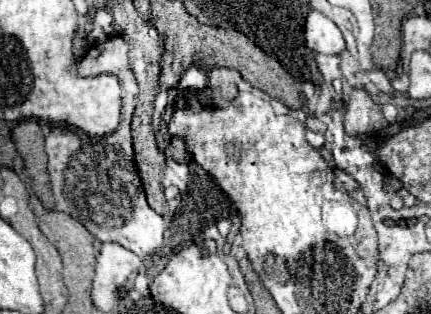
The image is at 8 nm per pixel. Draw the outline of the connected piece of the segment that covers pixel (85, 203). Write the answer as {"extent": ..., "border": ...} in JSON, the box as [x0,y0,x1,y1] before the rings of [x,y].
{"extent":[45,108,165,256],"border":[[[123,108],[123,120],[119,128],[107,136],[85,136],[69,126],[53,126],[49,136],[45,138],[45,150],[49,156],[47,172],[55,194],[55,210],[65,212],[75,220],[79,220],[99,242],[117,242],[123,248],[135,252],[137,256],[145,256],[161,248],[165,224],[163,218],[147,204],[145,190],[133,160],[133,144],[131,144],[131,128],[129,128],[131,110],[133,108]]]}

